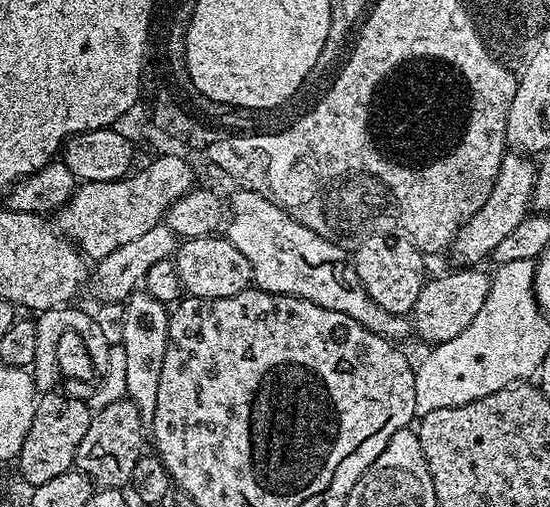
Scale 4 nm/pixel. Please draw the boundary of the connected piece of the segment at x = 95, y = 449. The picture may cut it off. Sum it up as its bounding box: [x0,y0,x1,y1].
[74,398,144,489]

